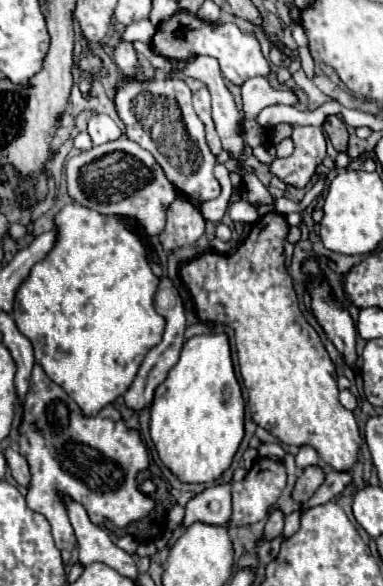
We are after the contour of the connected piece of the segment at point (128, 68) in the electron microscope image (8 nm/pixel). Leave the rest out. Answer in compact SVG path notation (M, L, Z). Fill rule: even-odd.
M122 42L116 50L114 50L114 60L120 66L124 76L134 76L136 68L138 68L138 60L136 60L136 52L132 48L130 42Z

